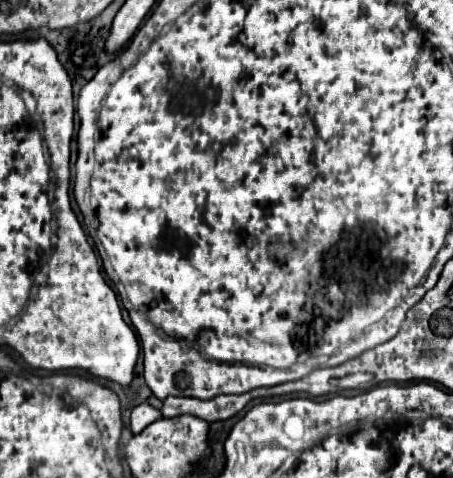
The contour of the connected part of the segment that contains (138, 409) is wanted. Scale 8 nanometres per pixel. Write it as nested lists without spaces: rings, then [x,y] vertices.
[[[144,402],[132,409],[132,433],[140,433],[146,429],[150,423],[158,421],[162,417],[160,409],[152,407],[149,403]]]

